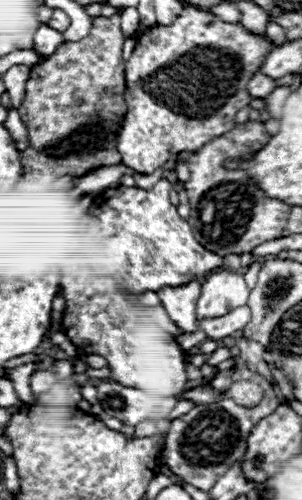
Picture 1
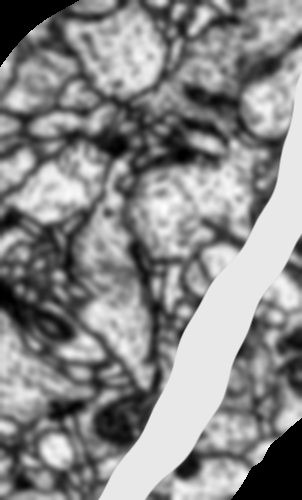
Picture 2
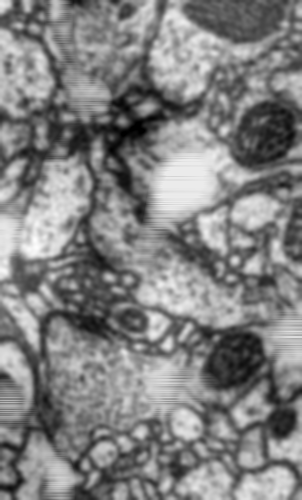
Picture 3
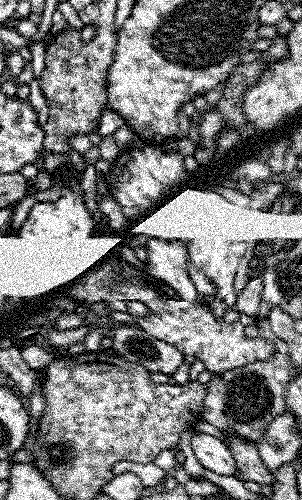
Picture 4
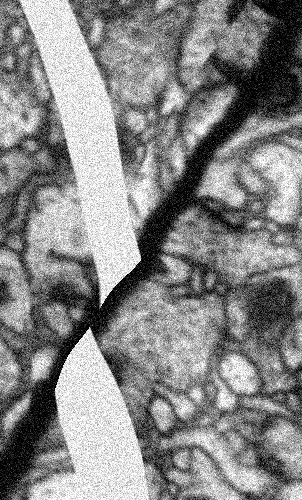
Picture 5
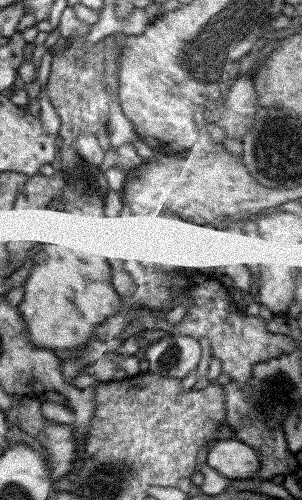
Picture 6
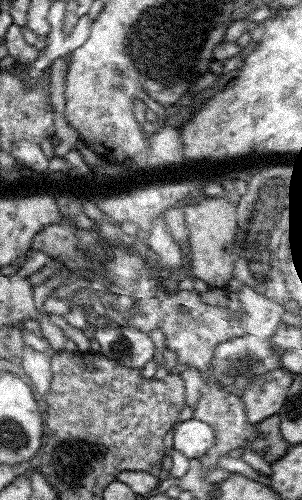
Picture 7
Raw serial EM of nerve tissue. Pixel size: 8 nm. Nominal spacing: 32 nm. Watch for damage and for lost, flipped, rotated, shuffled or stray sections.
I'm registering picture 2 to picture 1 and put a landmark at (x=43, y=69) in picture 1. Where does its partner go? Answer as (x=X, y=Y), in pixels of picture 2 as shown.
(x=232, y=26)

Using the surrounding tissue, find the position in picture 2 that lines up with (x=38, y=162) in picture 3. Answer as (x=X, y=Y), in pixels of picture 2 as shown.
(x=80, y=132)

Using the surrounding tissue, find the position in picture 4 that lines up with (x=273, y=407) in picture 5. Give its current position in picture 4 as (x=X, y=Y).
(x=244, y=493)

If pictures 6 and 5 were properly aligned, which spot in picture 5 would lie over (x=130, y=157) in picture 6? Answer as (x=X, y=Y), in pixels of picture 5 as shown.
(x=201, y=78)

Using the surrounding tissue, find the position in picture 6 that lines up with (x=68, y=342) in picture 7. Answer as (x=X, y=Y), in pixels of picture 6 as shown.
(x=118, y=372)

